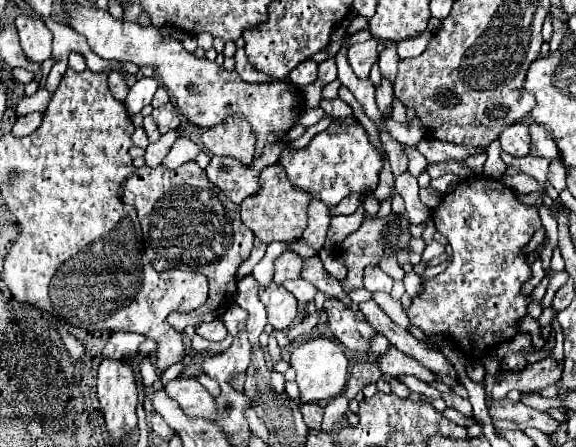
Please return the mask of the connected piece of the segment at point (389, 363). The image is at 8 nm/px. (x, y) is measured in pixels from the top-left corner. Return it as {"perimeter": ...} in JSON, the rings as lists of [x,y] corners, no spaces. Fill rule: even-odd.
{"perimeter":[[[391,347],[385,355],[381,355],[381,363],[379,363],[381,371],[391,375],[391,377],[399,377],[399,375],[415,375],[427,383],[437,381],[437,375],[427,371],[425,367],[421,367],[419,363],[415,363],[415,359],[411,359],[409,355],[401,353],[399,349]]]}

